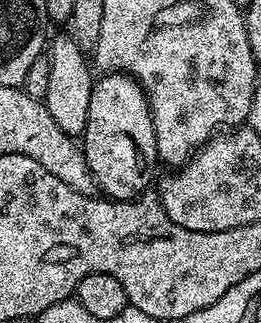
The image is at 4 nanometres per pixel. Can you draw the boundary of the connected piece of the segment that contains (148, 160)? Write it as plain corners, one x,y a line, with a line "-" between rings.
111,72
95,79
92,102
88,102
88,122
80,140
94,183
103,197
133,200
151,187
150,171
159,163
156,130
146,92
133,76

